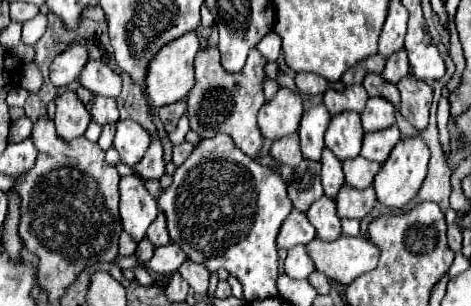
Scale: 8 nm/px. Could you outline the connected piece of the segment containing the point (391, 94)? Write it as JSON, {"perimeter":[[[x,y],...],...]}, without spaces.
{"perimeter":[[[368,73],[368,75],[364,77],[364,83],[362,83],[362,85],[364,85],[364,89],[368,91],[370,97],[384,97],[384,99],[388,99],[394,107],[400,105],[400,93],[398,93],[396,85],[386,83],[380,75]]]}

